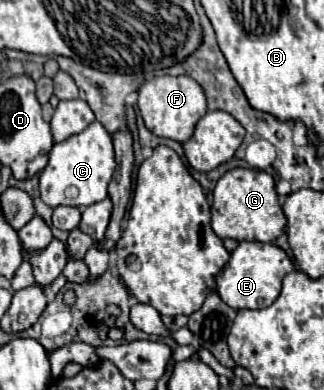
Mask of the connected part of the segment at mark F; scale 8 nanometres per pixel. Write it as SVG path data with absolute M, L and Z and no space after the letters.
M160 76L140 86L138 110L152 134L160 138L172 138L176 142L186 142L192 136L196 122L206 114L206 96L200 84L190 76Z

